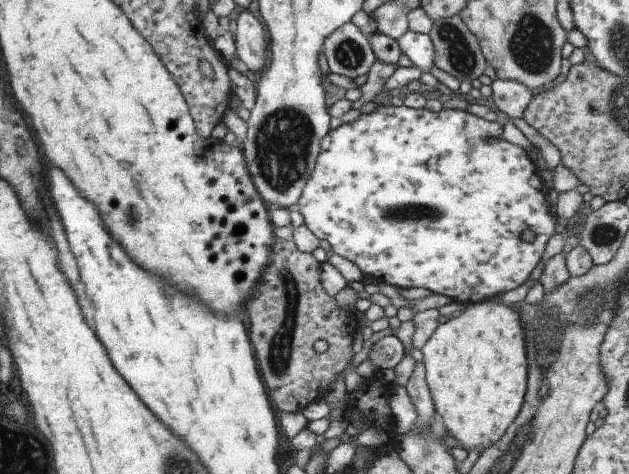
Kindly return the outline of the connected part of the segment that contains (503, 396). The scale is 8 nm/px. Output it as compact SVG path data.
M495 300L467 304L457 316L449 316L444 323L437 324L429 339L419 349L426 384L435 406L435 411L447 430L448 436L460 441L467 452L477 447L480 451L500 440L517 415L525 393L527 362L524 350L524 331L518 307L511 307Z

